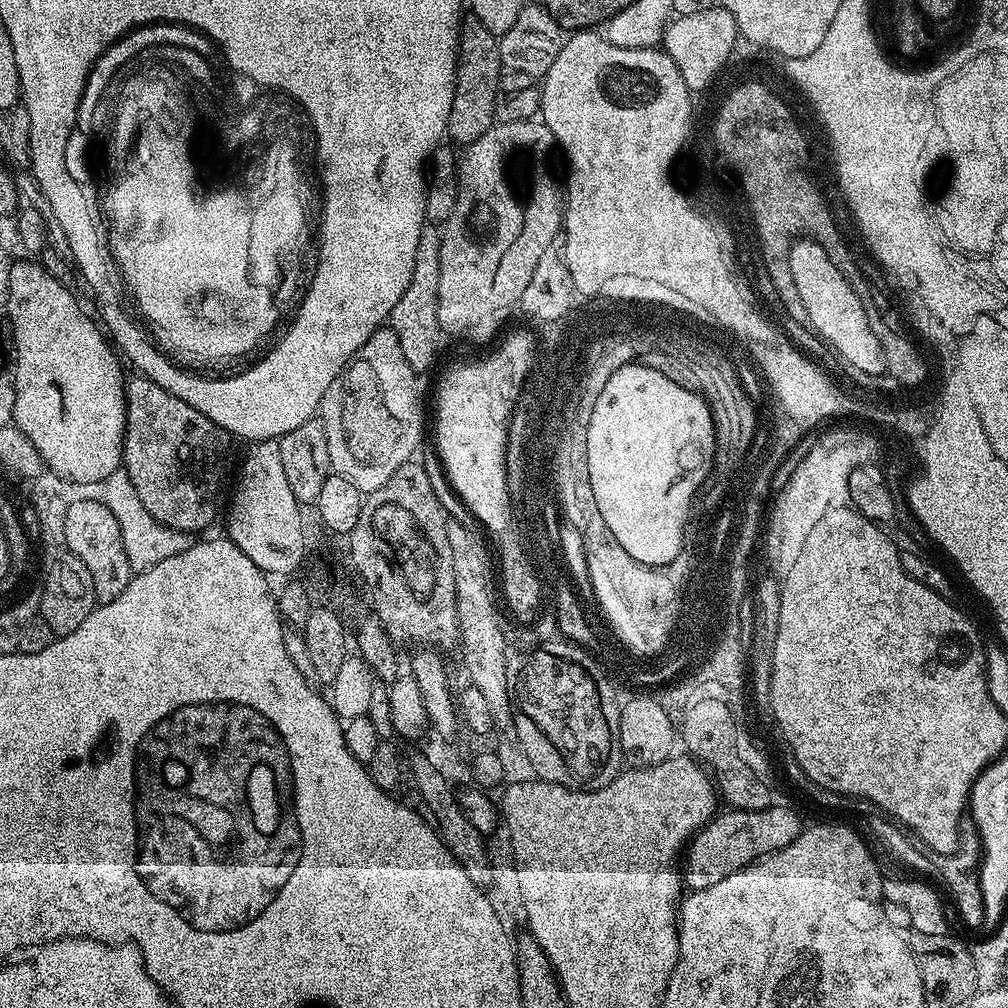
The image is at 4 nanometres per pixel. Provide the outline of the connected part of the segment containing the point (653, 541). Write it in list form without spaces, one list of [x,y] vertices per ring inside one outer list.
[[[635,362],[624,365],[614,374],[611,374],[610,380],[603,387],[602,394],[598,397],[598,402],[594,405],[594,412],[590,417],[589,424],[588,478],[589,490],[598,506],[598,514],[602,514],[606,526],[610,526],[610,534],[614,534],[614,538],[618,538],[618,544],[622,546],[623,550],[626,550],[626,554],[630,554],[631,558],[640,563],[657,565],[666,564],[674,559],[683,545],[684,527],[694,507],[694,501],[712,471],[716,452],[716,427],[712,421],[712,411],[708,409],[708,403],[700,397],[699,391],[693,390],[691,387],[688,387],[689,389],[683,388],[682,385],[675,384],[670,377],[663,376],[658,369],[647,368],[644,364],[647,363]]]

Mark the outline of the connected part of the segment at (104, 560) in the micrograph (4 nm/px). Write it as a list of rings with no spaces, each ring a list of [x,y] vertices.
[[[73,499],[66,513],[67,551],[73,556],[82,558],[86,570],[90,570],[90,578],[94,581],[94,594],[101,604],[110,602],[126,590],[128,581],[134,573],[128,561],[128,551],[124,545],[124,535],[118,526],[118,518],[114,518],[111,507],[100,500]]]

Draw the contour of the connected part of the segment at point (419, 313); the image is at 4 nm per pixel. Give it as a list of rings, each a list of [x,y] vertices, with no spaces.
[[[426,226],[418,238],[418,254],[414,258],[414,274],[402,298],[398,298],[390,317],[390,326],[402,342],[402,354],[417,374],[432,368],[441,352],[437,349],[438,278],[442,278],[442,232],[439,227]]]

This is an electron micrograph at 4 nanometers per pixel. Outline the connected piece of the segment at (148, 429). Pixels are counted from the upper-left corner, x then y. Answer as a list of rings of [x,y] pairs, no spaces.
[[[139,374],[133,375],[125,383],[124,386],[124,459],[122,461],[123,471],[127,472],[135,499],[142,502],[142,506],[146,506],[146,510],[158,522],[162,522],[166,527],[173,528],[179,532],[190,532],[199,534],[203,528],[208,528],[212,524],[212,519],[216,516],[216,499],[220,496],[220,483],[224,480],[224,455],[228,452],[228,443],[230,437],[224,429],[218,427],[214,422],[210,422],[210,418],[206,418],[206,414],[198,414],[198,410],[194,410],[194,406],[190,406],[187,402],[182,402],[182,398],[174,398],[174,394],[170,394],[166,390],[162,390],[162,386],[158,386],[152,380]]]

